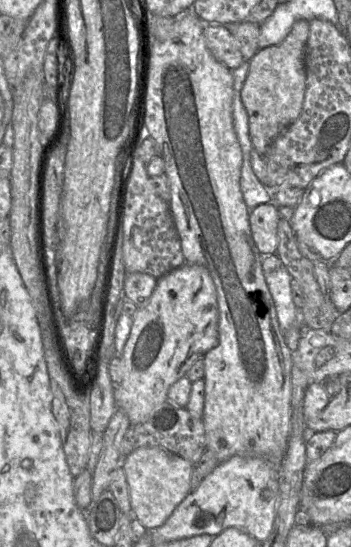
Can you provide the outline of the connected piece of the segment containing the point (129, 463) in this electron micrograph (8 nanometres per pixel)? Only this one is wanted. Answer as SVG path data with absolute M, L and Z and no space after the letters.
M138 448L124 457L120 466L126 474L132 514L148 531L162 526L190 493L194 465L165 449Z

